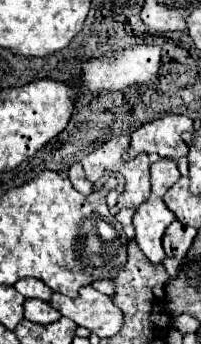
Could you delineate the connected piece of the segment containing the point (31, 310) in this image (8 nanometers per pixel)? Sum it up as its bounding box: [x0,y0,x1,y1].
[25,299,61,325]

